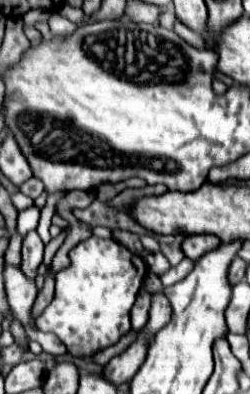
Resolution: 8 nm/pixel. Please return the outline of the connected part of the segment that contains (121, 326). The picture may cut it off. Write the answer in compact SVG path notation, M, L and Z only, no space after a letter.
M91 237L77 247L69 251L71 265L61 269L55 277L55 297L53 301L43 309L43 313L37 317L37 327L41 331L51 331L55 333L67 347L67 353L71 357L79 359L89 359L97 351L115 345L121 335L125 335L131 329L131 307L135 303L135 297L143 285L143 279L147 275L147 265L139 255L133 255L127 247L113 239L99 239Z

